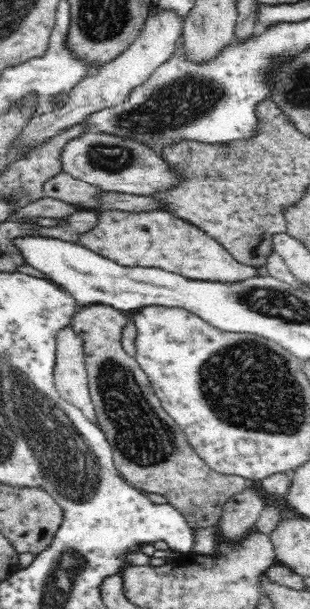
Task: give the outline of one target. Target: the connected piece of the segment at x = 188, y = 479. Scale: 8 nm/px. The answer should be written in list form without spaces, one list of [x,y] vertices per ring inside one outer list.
[[[89,305],[79,310],[71,326],[86,339],[84,351],[86,351],[89,394],[96,409],[97,422],[100,422],[100,428],[112,447],[114,464],[125,481],[135,489],[161,496],[185,518],[192,532],[202,532],[202,530],[214,532],[216,528],[220,529],[220,524],[224,520],[226,501],[250,484],[250,480],[238,475],[216,472],[194,450],[184,428],[176,424],[176,420],[164,409],[161,399],[155,394],[148,373],[144,372],[134,357],[124,351],[122,334],[124,328],[130,326],[130,318],[126,318],[121,311],[106,305]]]

